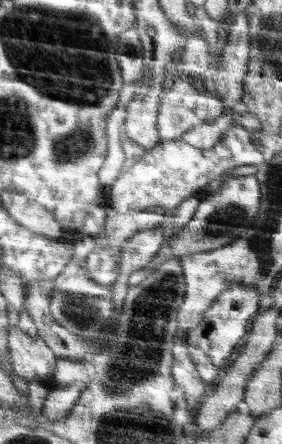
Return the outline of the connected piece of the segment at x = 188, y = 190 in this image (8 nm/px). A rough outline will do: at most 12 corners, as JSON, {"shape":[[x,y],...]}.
{"shape":[[235,121],[207,151],[144,149],[111,186],[120,213],[173,211],[223,172],[265,162]]}

